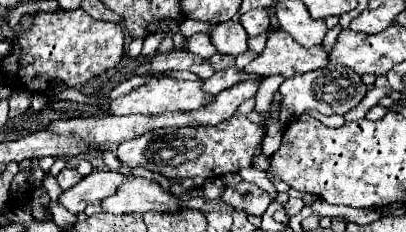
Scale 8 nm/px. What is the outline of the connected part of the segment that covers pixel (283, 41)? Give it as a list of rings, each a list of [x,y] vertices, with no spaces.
[[[272,30],[266,42],[266,48],[256,56],[244,70],[248,74],[272,76],[282,74],[286,78],[296,74],[306,74],[328,64],[328,54],[322,46],[304,48],[288,32]]]

